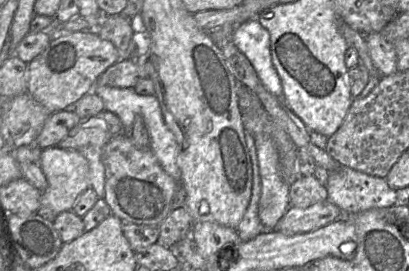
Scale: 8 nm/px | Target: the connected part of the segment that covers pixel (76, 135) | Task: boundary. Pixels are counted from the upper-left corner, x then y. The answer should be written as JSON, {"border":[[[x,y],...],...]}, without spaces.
{"border":[[[102,111],[95,116],[82,119],[57,145],[63,149],[80,152],[88,161],[89,184],[99,199],[105,195],[105,168],[101,159],[104,146],[125,129],[112,112]]]}

